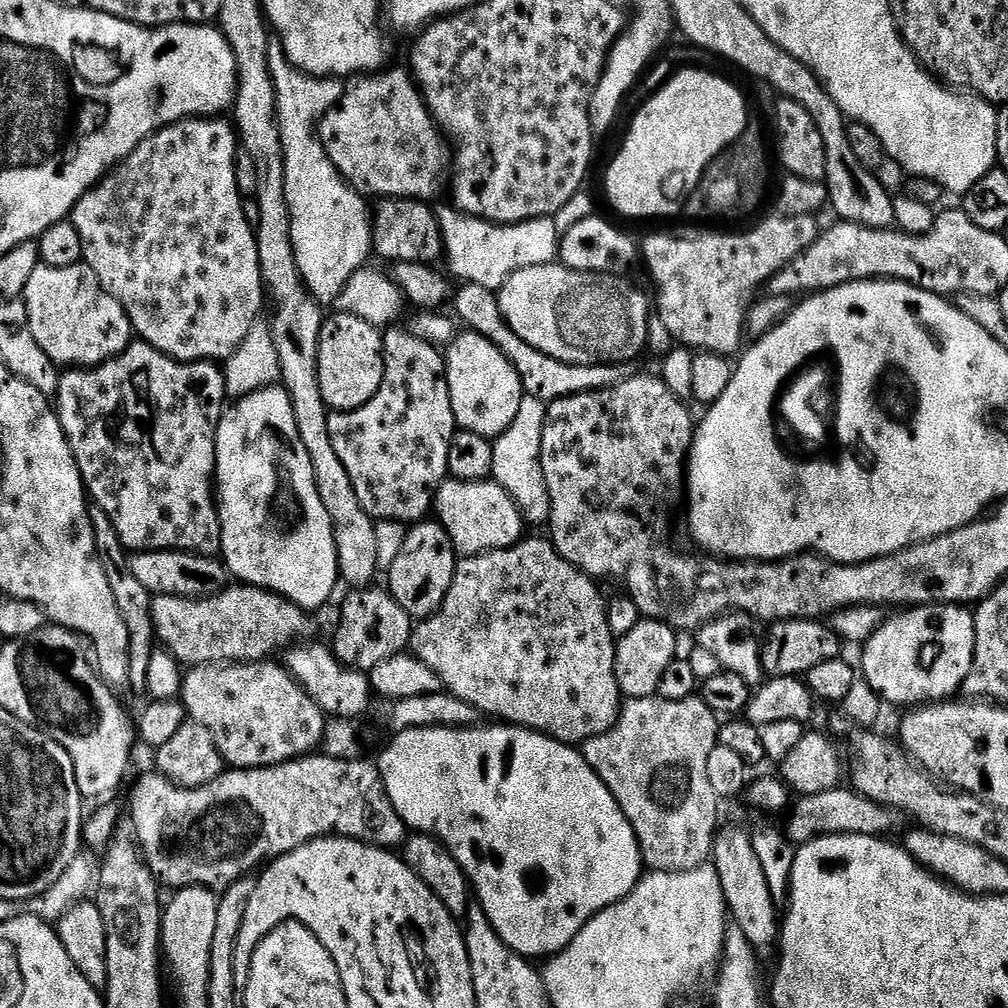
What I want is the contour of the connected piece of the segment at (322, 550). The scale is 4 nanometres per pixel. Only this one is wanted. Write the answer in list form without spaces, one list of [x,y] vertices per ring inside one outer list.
[[[282,386],[263,388],[249,396],[239,397],[236,404],[225,411],[218,426],[216,435],[216,475],[214,477],[214,495],[218,501],[220,513],[220,529],[222,530],[222,559],[228,566],[229,573],[237,581],[255,584],[257,588],[267,588],[269,592],[276,592],[285,596],[290,602],[305,610],[320,608],[332,596],[336,584],[340,580],[338,554],[334,546],[334,530],[330,522],[330,514],[326,514],[326,506],[322,506],[322,498],[318,498],[318,486],[314,482],[314,466],[310,466],[310,454],[306,454],[306,446],[302,446],[302,438],[298,434],[298,422],[294,422],[294,406],[290,402],[288,392]]]

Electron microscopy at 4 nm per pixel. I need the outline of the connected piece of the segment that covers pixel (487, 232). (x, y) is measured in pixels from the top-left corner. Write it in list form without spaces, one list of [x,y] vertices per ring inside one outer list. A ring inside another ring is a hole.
[[[448,204],[440,208],[438,206],[435,213],[440,233],[443,234],[445,259],[448,258],[448,266],[457,274],[459,277],[457,279],[465,284],[477,284],[499,290],[518,270],[526,270],[526,266],[546,266],[557,263],[562,232],[559,227],[556,229],[555,219],[543,216],[517,224],[493,224],[490,220],[480,220]]]

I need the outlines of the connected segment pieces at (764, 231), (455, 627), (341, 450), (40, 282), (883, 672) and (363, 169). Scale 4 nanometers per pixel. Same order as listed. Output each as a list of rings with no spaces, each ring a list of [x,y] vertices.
[[[772,214],[769,220],[762,221],[753,232],[740,232],[737,236],[723,236],[720,232],[712,232],[709,236],[688,237],[656,232],[653,236],[646,237],[644,244],[642,240],[642,264],[648,267],[648,272],[656,283],[654,304],[673,341],[693,350],[735,357],[741,351],[740,343],[745,343],[746,340],[744,325],[748,318],[749,305],[757,299],[768,280],[778,274],[778,270],[782,270],[782,266],[798,258],[802,250],[806,250],[816,241],[822,231],[821,225],[816,225],[816,221],[815,215],[783,217]]]
[[[521,539],[519,544],[509,548],[495,548],[493,552],[483,552],[480,556],[466,556],[457,563],[456,573],[450,582],[450,590],[442,602],[442,606],[433,616],[423,617],[413,627],[411,651],[426,666],[430,666],[438,674],[441,685],[447,691],[453,692],[458,698],[470,702],[480,713],[488,718],[499,718],[501,721],[515,724],[522,728],[531,728],[534,732],[543,732],[561,740],[564,744],[583,745],[584,741],[606,734],[620,717],[622,693],[616,677],[616,645],[617,637],[612,635],[608,621],[608,605],[606,596],[600,593],[595,579],[585,574],[580,568],[575,568],[566,558],[556,553],[556,547],[551,539],[528,540]]]
[[[394,329],[383,335],[384,370],[378,394],[352,412],[329,415],[330,443],[369,514],[377,521],[420,522],[433,511],[436,492],[449,479],[450,442],[458,425],[441,351],[405,329]]]
[[[81,262],[74,266],[46,266],[41,264],[30,274],[30,282],[26,282],[22,297],[26,306],[26,314],[30,318],[30,334],[34,334],[34,342],[42,346],[42,350],[57,366],[75,366],[77,368],[94,368],[103,364],[111,356],[117,356],[133,343],[132,323],[122,310],[122,306],[98,282],[94,270]]]
[[[922,604],[908,606],[897,612],[900,612],[897,616],[889,615],[862,644],[864,657],[859,667],[864,681],[873,687],[888,706],[920,706],[925,702],[944,702],[955,697],[963,689],[966,674],[970,674],[970,666],[974,662],[973,613],[959,604]]]
[[[391,68],[375,74],[361,75],[345,87],[340,103],[320,120],[320,145],[324,147],[330,162],[339,170],[340,177],[348,183],[349,188],[365,197],[432,202],[439,194],[440,187],[443,184],[445,187],[450,148],[440,127],[436,125],[436,119],[428,113],[428,107],[424,105],[424,95],[417,88],[411,71],[404,69],[403,72],[400,68]]]

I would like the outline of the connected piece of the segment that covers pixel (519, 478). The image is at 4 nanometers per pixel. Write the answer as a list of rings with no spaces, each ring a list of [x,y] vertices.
[[[525,395],[516,415],[516,422],[494,440],[494,466],[491,479],[502,485],[506,494],[516,503],[525,525],[547,525],[550,514],[550,494],[546,490],[546,478],[542,474],[540,451],[542,450],[542,430],[548,409],[545,401]]]

